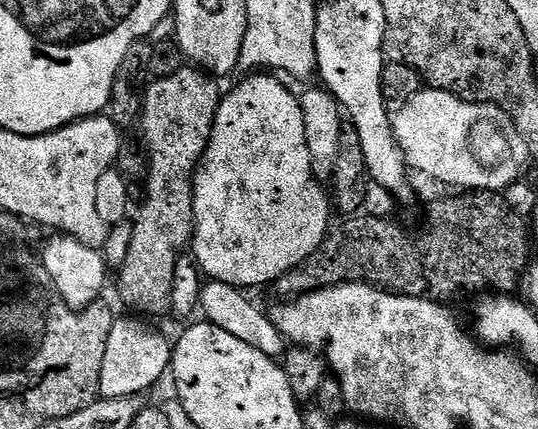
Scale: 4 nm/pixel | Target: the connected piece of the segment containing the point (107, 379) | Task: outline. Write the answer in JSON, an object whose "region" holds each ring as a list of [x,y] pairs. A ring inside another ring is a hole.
{"region":[[[122,316],[115,317],[112,324],[112,336],[108,336],[108,348],[104,348],[104,368],[100,368],[100,380],[98,381],[98,393],[103,398],[119,398],[120,396],[128,396],[129,398],[134,394],[141,394],[149,391],[149,386],[154,386],[162,378],[162,373],[167,373],[170,370],[170,360],[172,357],[172,342],[171,339],[166,339],[164,335],[158,330],[153,330],[150,326],[145,326],[143,319],[138,316],[130,316],[134,318],[122,318]]]}

